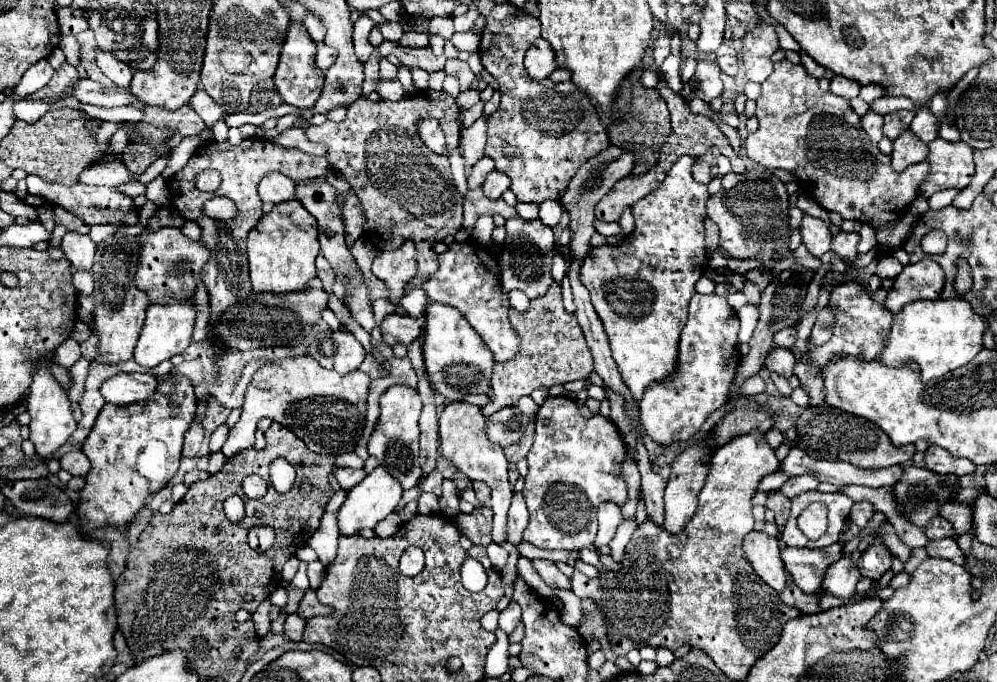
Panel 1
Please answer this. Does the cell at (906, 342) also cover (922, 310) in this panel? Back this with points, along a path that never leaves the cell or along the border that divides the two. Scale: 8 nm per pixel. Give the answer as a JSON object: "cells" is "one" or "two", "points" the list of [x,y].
{"cells":"one","points":[[915,327]]}

